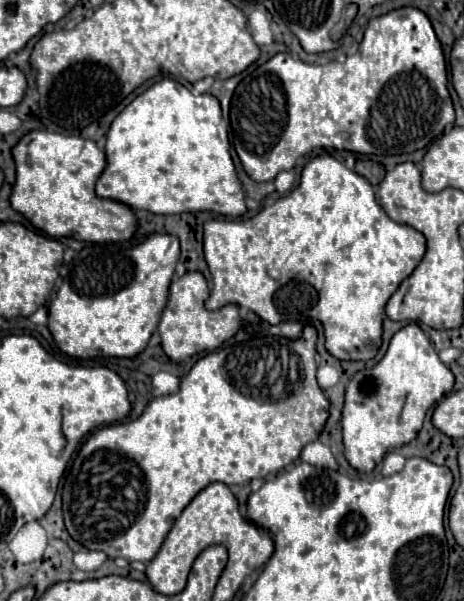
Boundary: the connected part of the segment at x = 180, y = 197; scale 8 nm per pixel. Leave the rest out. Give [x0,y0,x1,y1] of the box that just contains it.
[95,78,245,216]

